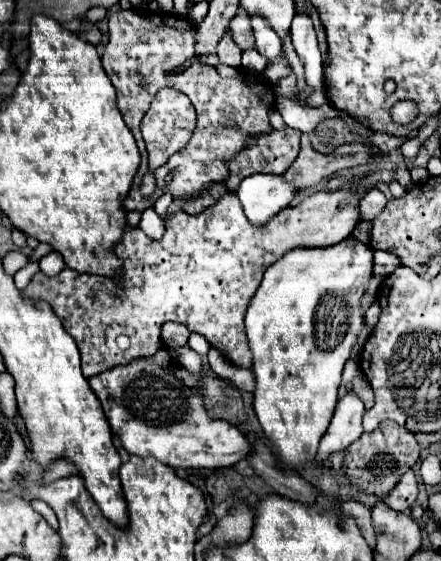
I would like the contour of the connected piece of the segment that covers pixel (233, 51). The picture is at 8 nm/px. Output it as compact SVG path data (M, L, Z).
M227 31L227 33L225 33L225 37L221 39L219 49L221 49L219 59L221 59L221 63L223 63L223 65L239 67L239 61L241 61L241 49L233 43L233 39L231 39L231 33L229 33L229 31Z

